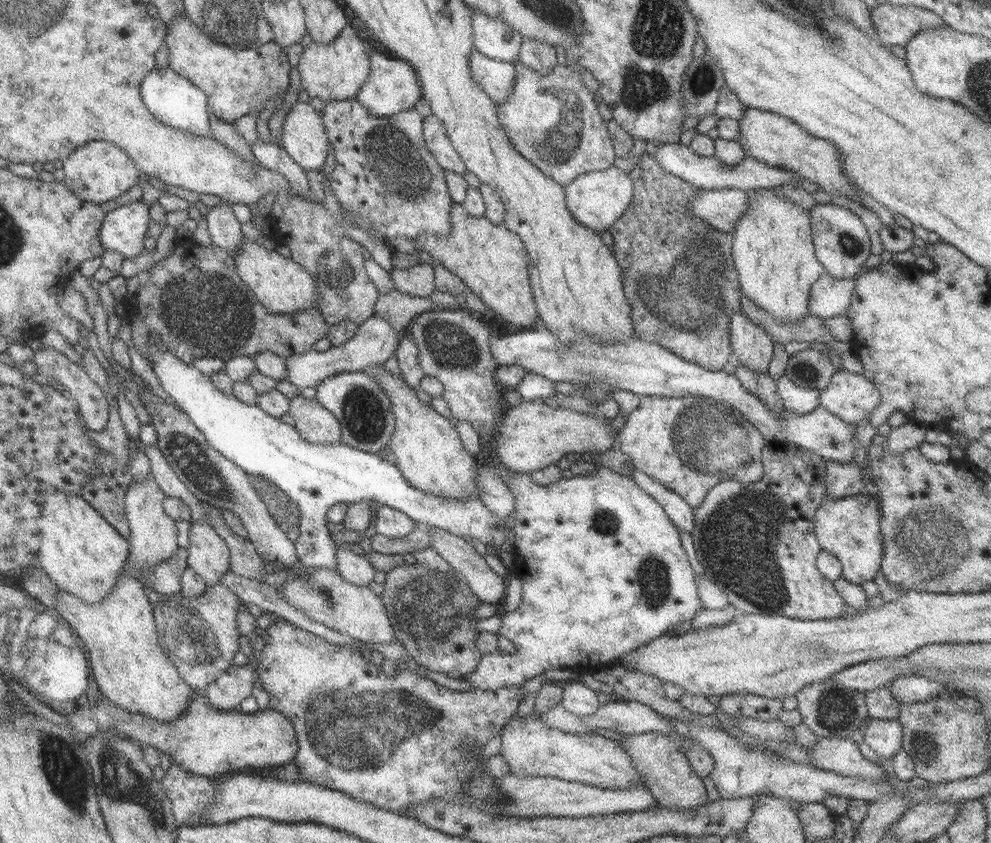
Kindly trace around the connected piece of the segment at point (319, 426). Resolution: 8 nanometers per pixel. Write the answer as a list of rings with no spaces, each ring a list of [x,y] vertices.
[[[303,395],[292,398],[289,414],[296,423],[296,430],[308,442],[324,444],[341,442],[339,420],[315,398],[305,398]]]

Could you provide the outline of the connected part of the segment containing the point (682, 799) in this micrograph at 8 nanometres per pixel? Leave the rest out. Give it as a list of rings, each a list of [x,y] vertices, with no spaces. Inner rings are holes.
[[[644,732],[624,735],[620,747],[631,758],[633,767],[639,774],[639,782],[651,790],[659,800],[660,807],[694,811],[706,806],[706,788],[702,779],[691,767],[686,755],[666,735],[657,732]]]

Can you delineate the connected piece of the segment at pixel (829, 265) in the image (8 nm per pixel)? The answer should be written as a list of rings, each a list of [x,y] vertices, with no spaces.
[[[833,202],[818,203],[809,212],[817,260],[834,278],[855,278],[871,254],[871,236],[862,219],[851,210],[835,205]]]

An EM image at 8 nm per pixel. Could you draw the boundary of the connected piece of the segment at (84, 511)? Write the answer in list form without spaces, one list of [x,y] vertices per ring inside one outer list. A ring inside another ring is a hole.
[[[59,492],[44,502],[40,516],[40,531],[42,542],[39,549],[39,561],[47,575],[53,580],[57,588],[64,592],[80,598],[86,604],[98,604],[108,594],[112,594],[112,587],[117,578],[125,574],[123,564],[129,558],[130,542],[124,539],[105,518],[100,515],[83,497],[70,494],[70,492]]]

